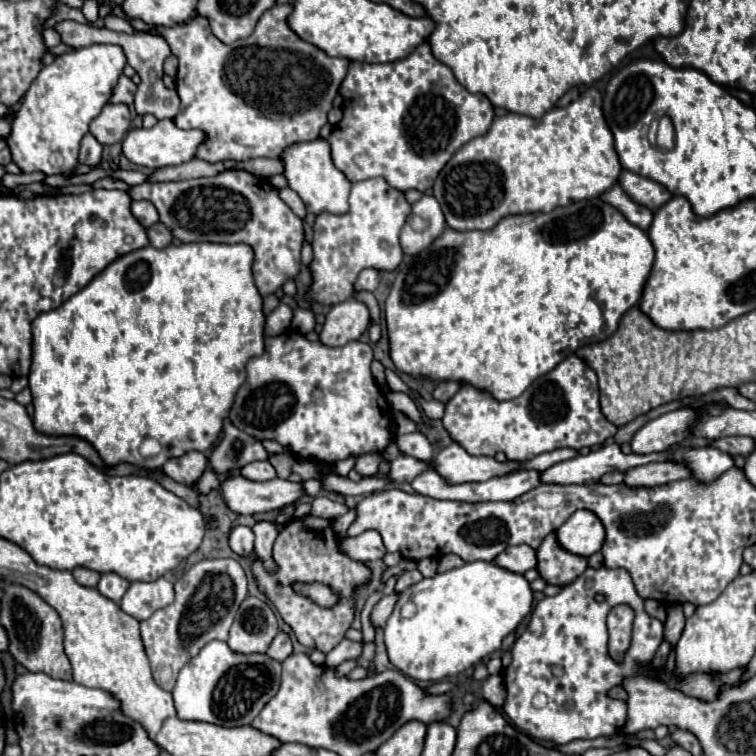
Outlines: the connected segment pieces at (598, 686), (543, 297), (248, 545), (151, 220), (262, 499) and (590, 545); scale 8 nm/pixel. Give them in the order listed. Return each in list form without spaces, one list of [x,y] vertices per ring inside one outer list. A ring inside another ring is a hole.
[[[588,567],[558,595],[544,597],[534,607],[526,631],[510,649],[512,665],[504,669],[508,693],[502,707],[504,713],[518,729],[534,739],[546,739],[558,745],[620,733],[626,723],[626,701],[610,699],[606,691],[620,685],[622,677],[640,673],[636,663],[646,663],[654,657],[662,643],[662,631],[662,621],[644,611],[644,599],[636,593],[624,569]],[[598,593],[604,595],[602,603],[594,599]],[[624,603],[634,609],[632,627],[638,627],[638,649],[630,647],[618,663],[608,655],[606,615],[612,607]]]
[[[588,199],[578,201],[566,207],[556,207],[550,213],[524,213],[524,215],[510,215],[504,217],[494,229],[490,231],[456,231],[446,227],[446,231],[432,241],[430,247],[414,255],[406,267],[396,275],[396,281],[390,289],[386,299],[386,323],[388,323],[388,337],[390,337],[390,357],[396,367],[408,375],[428,375],[430,379],[448,381],[450,377],[458,377],[474,387],[490,391],[498,401],[514,399],[522,391],[526,391],[538,377],[550,373],[560,361],[572,355],[584,343],[598,343],[610,337],[622,319],[622,315],[640,301],[644,283],[652,269],[654,249],[648,239],[648,233],[640,227],[632,225],[618,209],[608,205],[602,199]]]
[[[234,527],[230,531],[230,547],[234,553],[240,557],[250,557],[252,555],[252,543],[254,543],[254,533],[250,527]]]
[[[132,201],[130,211],[140,221],[142,227],[150,227],[158,223],[158,211],[154,209],[154,205],[150,205],[150,201]]]
[[[230,475],[220,489],[226,505],[240,515],[258,515],[282,509],[294,501],[300,501],[306,491],[302,481],[292,483],[284,479],[272,479],[256,483],[242,475]]]
[[[576,511],[568,517],[568,521],[556,531],[558,543],[576,555],[590,557],[600,551],[604,543],[604,525],[592,511]]]

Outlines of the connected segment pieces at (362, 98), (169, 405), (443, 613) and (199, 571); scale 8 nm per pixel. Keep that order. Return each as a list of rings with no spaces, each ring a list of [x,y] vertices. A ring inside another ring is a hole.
[[[422,43],[412,55],[394,63],[370,65],[354,61],[342,81],[340,93],[344,97],[344,117],[328,137],[334,165],[352,183],[382,177],[390,187],[398,191],[430,191],[438,173],[450,161],[450,157],[470,139],[484,135],[494,119],[494,105],[490,103],[490,99],[482,93],[468,93],[454,79],[452,71],[444,63],[434,59],[428,43]]]
[[[172,243],[168,247],[156,249],[152,245],[130,251],[116,261],[112,261],[98,277],[94,277],[84,289],[80,289],[74,297],[62,303],[58,309],[48,313],[40,313],[32,321],[32,369],[30,369],[30,391],[34,405],[34,427],[46,435],[74,435],[90,441],[94,449],[98,449],[102,461],[106,465],[130,463],[136,467],[158,469],[170,457],[180,457],[190,449],[208,451],[220,437],[222,423],[228,417],[230,405],[234,401],[234,393],[246,379],[246,361],[254,355],[262,355],[264,351],[264,313],[262,313],[262,297],[252,279],[252,263],[254,251],[246,243],[224,245],[224,243]],[[146,437],[156,439],[162,445],[158,457],[144,459],[140,455],[140,445]]]
[[[488,561],[464,563],[462,567],[456,567],[452,571],[438,573],[430,579],[422,579],[420,583],[398,593],[396,607],[384,629],[388,657],[398,671],[416,681],[440,681],[444,677],[458,675],[464,669],[478,665],[490,653],[498,651],[502,639],[512,631],[516,631],[522,619],[532,611],[532,601],[534,601],[532,589],[524,575],[512,573]],[[408,601],[416,605],[416,613],[404,619],[400,617],[400,607]]]
[[[212,559],[192,565],[176,583],[176,599],[140,623],[140,635],[152,677],[158,687],[172,691],[180,669],[212,639],[226,641],[240,603],[246,599],[246,573],[234,559]]]

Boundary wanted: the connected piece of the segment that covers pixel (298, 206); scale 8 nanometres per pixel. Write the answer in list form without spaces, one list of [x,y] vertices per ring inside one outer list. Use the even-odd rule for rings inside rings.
[[[282,189],[280,191],[280,197],[286,201],[286,205],[300,217],[300,219],[304,219],[306,217],[306,207],[304,207],[304,201],[298,197],[298,193],[296,191],[292,191],[292,189]]]

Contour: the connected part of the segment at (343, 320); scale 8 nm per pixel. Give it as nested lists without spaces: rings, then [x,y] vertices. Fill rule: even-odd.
[[[342,301],[336,303],[326,315],[324,329],[320,333],[320,341],[328,347],[346,345],[348,341],[358,339],[370,323],[368,309],[362,301]]]

